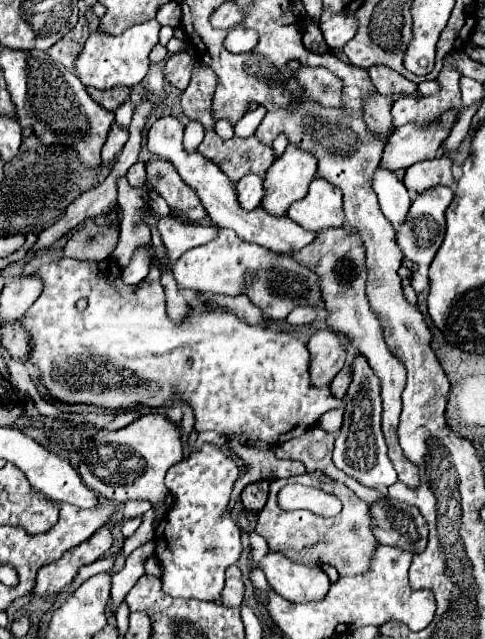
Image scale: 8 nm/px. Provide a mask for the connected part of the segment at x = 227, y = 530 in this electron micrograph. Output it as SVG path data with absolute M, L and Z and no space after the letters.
M193 429L187 439L189 457L167 471L165 485L175 497L175 505L155 531L155 555L163 567L163 591L171 597L195 597L217 603L225 583L225 569L241 555L239 527L229 515L223 515L239 469L235 461L213 443L203 443L201 449L197 449L197 437L199 433Z

